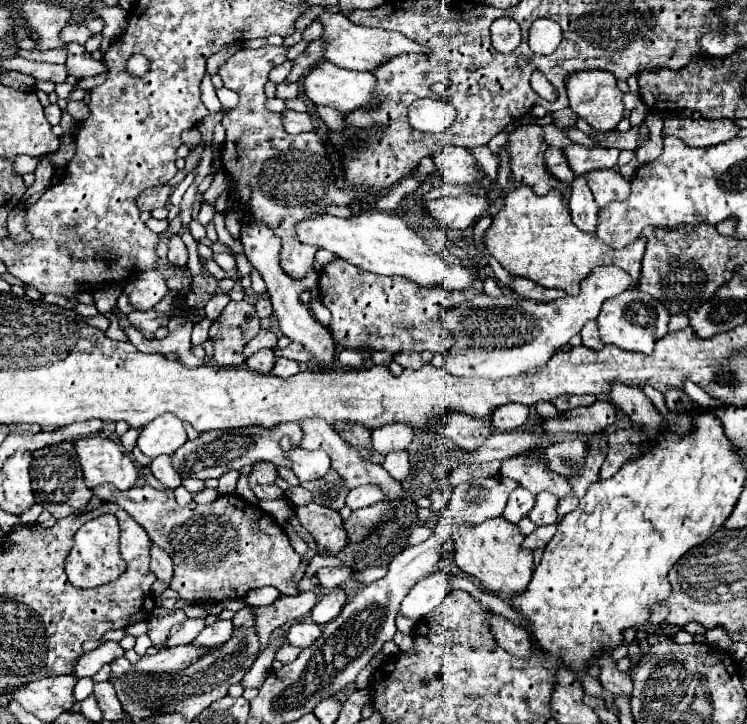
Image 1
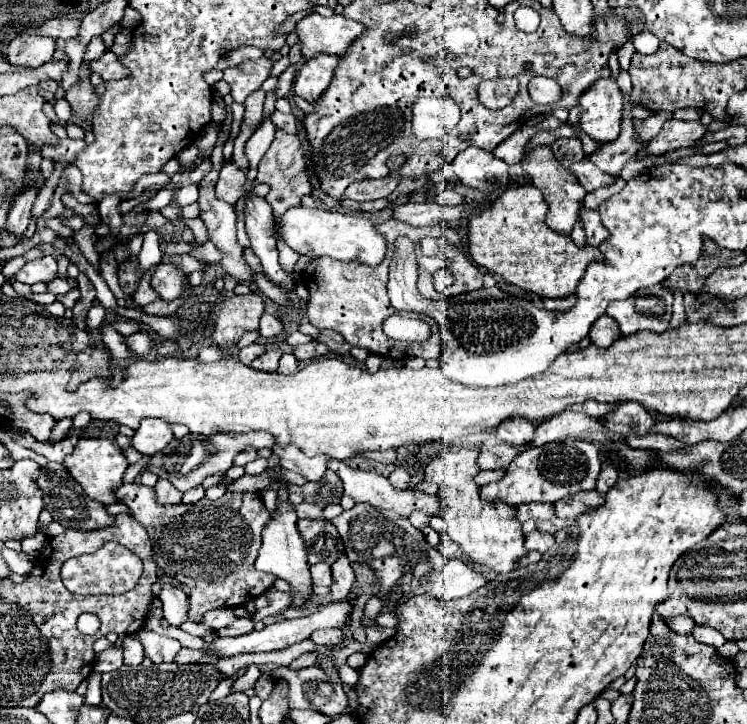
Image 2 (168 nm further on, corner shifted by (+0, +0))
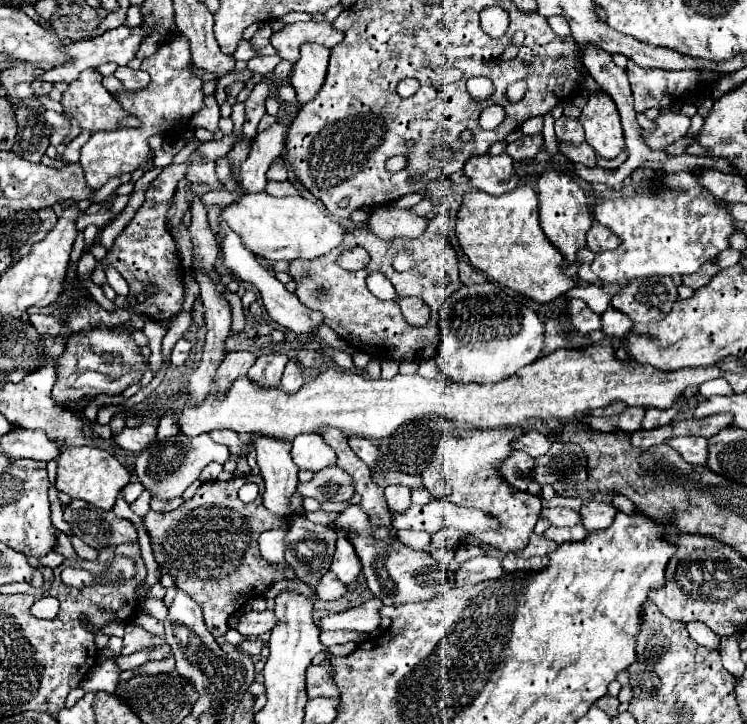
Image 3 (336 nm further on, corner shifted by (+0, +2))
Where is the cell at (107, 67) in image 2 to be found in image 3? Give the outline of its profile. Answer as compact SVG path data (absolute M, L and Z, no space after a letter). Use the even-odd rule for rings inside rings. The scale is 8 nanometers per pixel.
M117 67L117 71L113 73L127 89L141 89L141 87L147 87L149 83L149 75L145 71L135 71L135 69L129 69L129 67Z

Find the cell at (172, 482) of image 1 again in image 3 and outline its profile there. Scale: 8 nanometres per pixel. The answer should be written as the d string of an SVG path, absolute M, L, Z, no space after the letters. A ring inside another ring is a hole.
M175 497L175 499L153 499L153 501L151 501L151 509L153 509L153 511L173 511L173 509L177 509L181 503L183 503L181 497Z

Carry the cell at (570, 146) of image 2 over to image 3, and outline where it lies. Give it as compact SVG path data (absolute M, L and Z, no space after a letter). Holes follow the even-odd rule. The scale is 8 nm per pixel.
M561 117L555 121L555 135L559 143L571 143L571 145L581 145L585 141L583 127L579 119L567 119Z

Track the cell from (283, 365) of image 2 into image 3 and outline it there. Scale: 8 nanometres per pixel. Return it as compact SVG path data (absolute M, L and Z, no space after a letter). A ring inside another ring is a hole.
M289 361L289 363L285 365L285 373L283 373L283 377L281 377L281 389L293 393L293 391L297 391L297 389L301 387L301 383L303 383L301 365L299 365L297 361Z

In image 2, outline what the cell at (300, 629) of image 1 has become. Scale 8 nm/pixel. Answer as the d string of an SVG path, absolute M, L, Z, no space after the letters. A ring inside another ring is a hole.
M319 629L311 635L311 639L317 643L317 645L337 645L345 639L343 631L341 629Z

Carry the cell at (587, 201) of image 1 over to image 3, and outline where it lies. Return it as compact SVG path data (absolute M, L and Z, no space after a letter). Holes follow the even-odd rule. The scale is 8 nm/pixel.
M595 219L593 221L593 227L587 231L587 247L593 253L601 253L605 249L613 249L617 243L621 243L621 239L617 239L617 235L613 235L607 227L603 227Z

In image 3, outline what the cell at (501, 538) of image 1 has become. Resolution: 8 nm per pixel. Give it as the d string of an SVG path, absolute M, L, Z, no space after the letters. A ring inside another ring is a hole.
M507 427L507 429L467 429L461 433L449 433L439 439L439 447L433 463L421 473L425 487L431 491L435 499L447 499L461 507L475 507L485 511L489 517L499 521L495 531L483 531L473 535L479 543L493 547L499 553L519 553L527 543L533 527L539 519L541 499L537 495L519 493L509 487L495 471L497 463L513 451L509 441L513 435L521 435L523 427Z

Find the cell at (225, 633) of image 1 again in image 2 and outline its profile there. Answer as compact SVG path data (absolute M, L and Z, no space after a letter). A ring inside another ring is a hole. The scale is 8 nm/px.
M237 619L237 621L233 621L229 627L219 629L219 635L221 635L221 637L225 637L225 635L229 635L229 637L239 637L239 635L245 635L245 633L253 631L253 627L255 627L253 619Z

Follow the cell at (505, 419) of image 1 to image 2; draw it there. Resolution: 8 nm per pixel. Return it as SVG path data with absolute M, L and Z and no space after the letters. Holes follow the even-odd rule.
M523 417L507 419L497 427L497 435L501 437L501 441L515 447L527 447L533 441L533 433L535 433L535 427L531 425L531 421Z

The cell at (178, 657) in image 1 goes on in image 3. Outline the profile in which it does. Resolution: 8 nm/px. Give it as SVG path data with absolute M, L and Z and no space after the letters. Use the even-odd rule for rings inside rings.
M369 599L363 605L345 609L341 613L331 613L319 619L319 629L321 631L331 631L331 629L349 629L349 631L359 631L359 633L373 633L379 627L379 607L381 599Z

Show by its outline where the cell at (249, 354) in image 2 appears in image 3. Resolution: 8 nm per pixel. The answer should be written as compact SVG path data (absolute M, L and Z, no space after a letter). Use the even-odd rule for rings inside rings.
M231 351L231 353L227 353L223 363L217 369L217 375L215 375L219 391L223 393L223 389L233 379L237 379L237 375L247 375L247 371L255 363L255 359L257 359L257 355L251 353L251 351Z

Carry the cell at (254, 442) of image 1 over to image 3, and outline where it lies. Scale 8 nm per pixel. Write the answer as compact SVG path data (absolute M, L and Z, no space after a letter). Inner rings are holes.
M203 433L199 437L187 437L187 435L175 435L167 437L163 441L151 443L141 455L137 457L135 463L135 473L139 481L143 483L145 489L153 493L153 497L163 497L163 499L173 499L179 497L193 481L199 479L201 471L211 463L225 463L229 457L229 451L225 445L215 443L209 433Z

